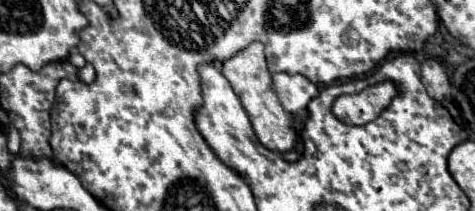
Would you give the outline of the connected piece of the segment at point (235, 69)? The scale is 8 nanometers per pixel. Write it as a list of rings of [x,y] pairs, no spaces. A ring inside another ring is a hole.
[[[259,41],[247,45],[239,53],[235,53],[231,59],[223,61],[221,71],[227,77],[227,81],[231,83],[231,87],[235,89],[235,93],[239,95],[239,101],[245,107],[259,141],[271,151],[279,151],[279,153],[289,151],[295,145],[297,135],[295,135],[295,129],[291,125],[289,115],[285,113],[285,109],[281,107],[281,103],[275,95],[271,73],[269,73],[267,63],[265,63],[265,45]]]

